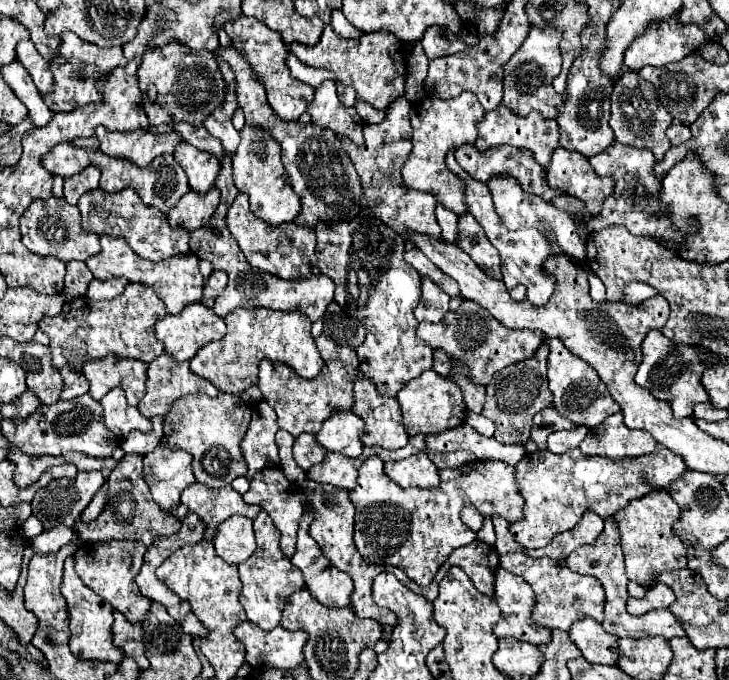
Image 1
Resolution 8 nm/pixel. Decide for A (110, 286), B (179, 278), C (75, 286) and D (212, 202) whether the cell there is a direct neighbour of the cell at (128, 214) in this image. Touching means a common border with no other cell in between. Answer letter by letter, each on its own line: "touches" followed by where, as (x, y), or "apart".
A: apart
B: touches (138, 253)
C: apart
D: touches (176, 225)

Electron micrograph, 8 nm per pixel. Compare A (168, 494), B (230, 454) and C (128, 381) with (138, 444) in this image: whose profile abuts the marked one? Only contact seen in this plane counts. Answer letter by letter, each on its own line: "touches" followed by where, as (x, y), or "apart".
A: touches (153, 449)
B: touches (162, 428)
C: apart

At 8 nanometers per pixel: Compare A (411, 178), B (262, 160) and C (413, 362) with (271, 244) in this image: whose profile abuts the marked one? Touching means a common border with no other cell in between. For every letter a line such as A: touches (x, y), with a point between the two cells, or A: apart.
A: apart
B: touches (261, 217)
C: touches (314, 250)

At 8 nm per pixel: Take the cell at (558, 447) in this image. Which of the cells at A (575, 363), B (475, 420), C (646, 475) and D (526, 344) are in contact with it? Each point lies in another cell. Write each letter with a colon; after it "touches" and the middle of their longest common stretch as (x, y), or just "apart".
A: touches (582, 425)
B: apart
C: touches (560, 454)
D: apart

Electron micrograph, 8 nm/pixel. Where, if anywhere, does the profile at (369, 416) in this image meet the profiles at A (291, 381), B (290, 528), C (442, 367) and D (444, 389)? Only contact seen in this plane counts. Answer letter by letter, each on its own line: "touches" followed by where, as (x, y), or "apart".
A: touches (353, 393)
B: apart
C: apart
D: touches (401, 417)

